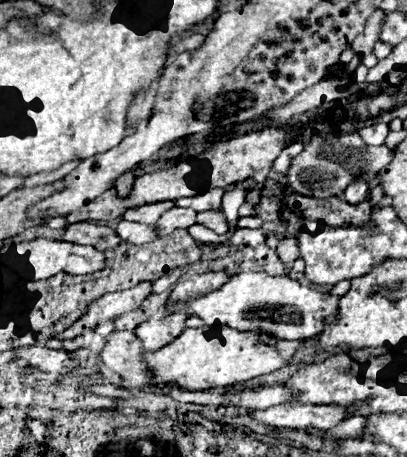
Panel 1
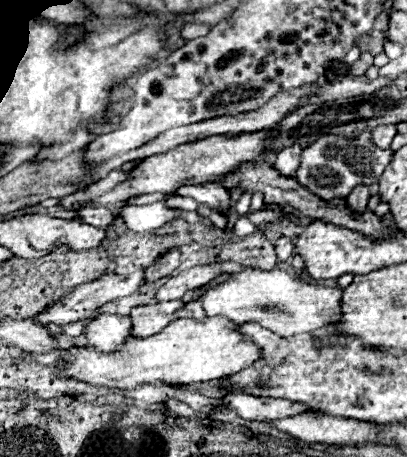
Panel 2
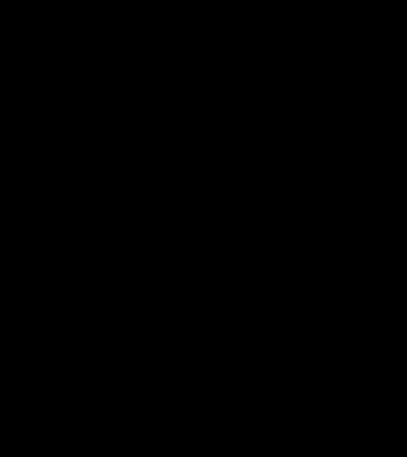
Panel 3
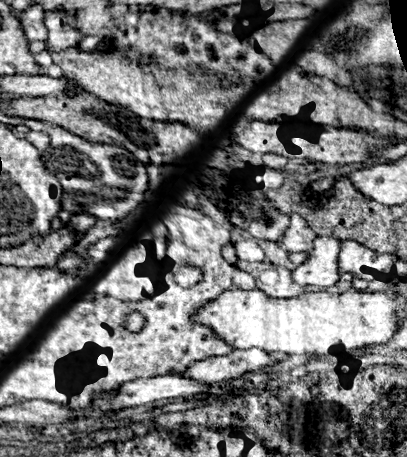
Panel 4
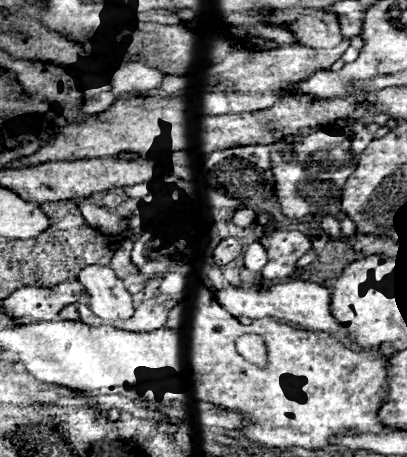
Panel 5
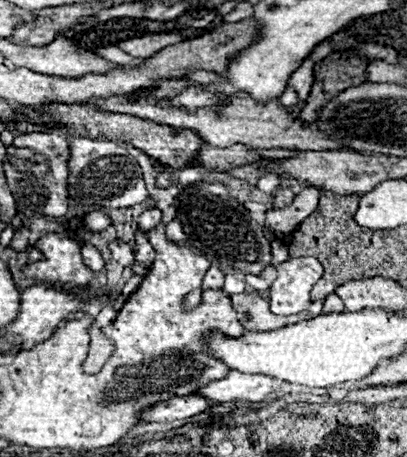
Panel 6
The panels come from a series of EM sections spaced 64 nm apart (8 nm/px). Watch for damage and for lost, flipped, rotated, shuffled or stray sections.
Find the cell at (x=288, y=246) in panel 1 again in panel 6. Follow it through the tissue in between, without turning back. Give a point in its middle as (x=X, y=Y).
(x=122, y=254)

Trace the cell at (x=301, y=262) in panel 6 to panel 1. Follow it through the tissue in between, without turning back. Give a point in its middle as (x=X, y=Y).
(x=121, y=353)

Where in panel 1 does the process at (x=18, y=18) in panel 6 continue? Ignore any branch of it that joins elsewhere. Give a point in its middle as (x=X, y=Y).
(x=396, y=26)

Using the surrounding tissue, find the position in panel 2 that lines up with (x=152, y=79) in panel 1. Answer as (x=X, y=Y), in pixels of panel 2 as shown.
(x=162, y=66)

